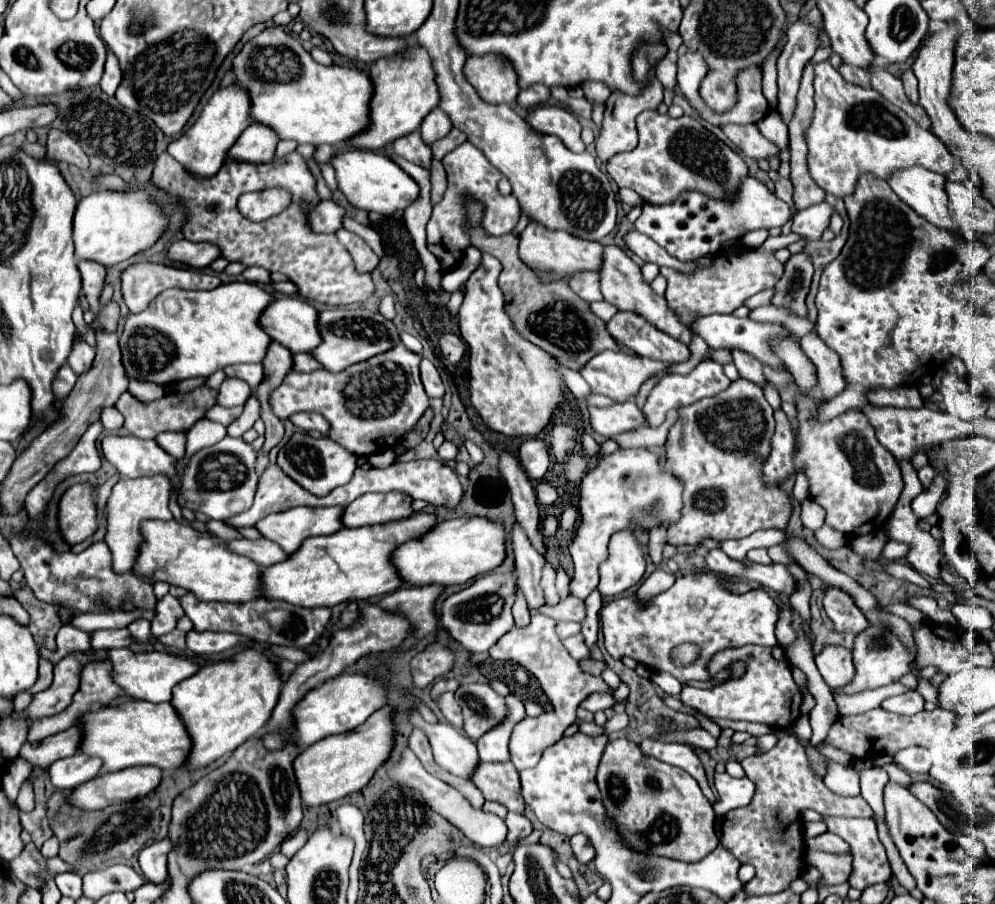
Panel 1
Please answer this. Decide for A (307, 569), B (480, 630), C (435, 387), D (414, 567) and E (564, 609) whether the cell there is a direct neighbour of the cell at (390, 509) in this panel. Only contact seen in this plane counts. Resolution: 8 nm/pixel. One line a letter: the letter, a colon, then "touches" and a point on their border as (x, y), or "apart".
A: touches (378, 523)
B: apart
C: apart
D: apart
E: apart

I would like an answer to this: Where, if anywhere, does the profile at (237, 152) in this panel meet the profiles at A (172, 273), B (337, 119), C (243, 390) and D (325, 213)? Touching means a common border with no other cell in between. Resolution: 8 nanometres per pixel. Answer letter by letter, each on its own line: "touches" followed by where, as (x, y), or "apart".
A: apart
B: touches (270, 127)
C: apart
D: apart

